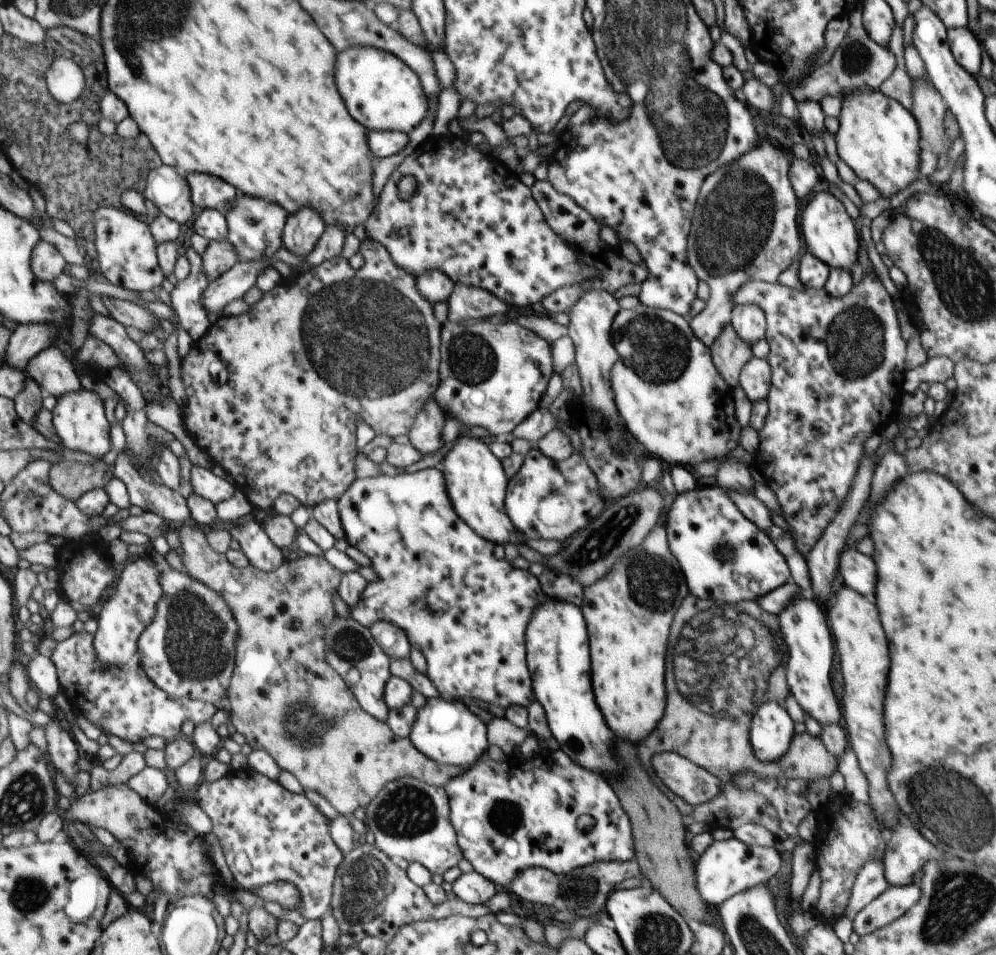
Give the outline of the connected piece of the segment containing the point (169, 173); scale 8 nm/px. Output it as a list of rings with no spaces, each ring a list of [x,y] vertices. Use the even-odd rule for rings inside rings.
[[[163,165],[161,168],[155,169],[147,181],[146,198],[154,202],[163,214],[169,218],[180,222],[182,225],[192,220],[192,216],[196,216],[197,207],[194,205],[193,196],[187,175],[181,174],[176,168]]]

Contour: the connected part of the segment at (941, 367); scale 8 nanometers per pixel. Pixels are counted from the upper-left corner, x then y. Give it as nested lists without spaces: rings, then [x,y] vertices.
[[[946,356],[930,357],[925,364],[906,374],[904,393],[914,393],[921,382],[945,383],[955,372],[955,363]]]

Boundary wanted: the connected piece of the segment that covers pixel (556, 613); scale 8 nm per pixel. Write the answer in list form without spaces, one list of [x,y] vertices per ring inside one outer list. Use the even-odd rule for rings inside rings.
[[[546,599],[543,603],[540,603],[539,606],[536,606],[534,608],[533,614],[531,615],[530,621],[527,623],[526,629],[525,629],[525,648],[527,653],[527,666],[532,678],[532,687],[533,687],[533,696],[535,700],[543,707],[543,710],[545,711],[546,717],[547,717],[547,724],[549,727],[549,730],[551,731],[552,737],[558,742],[558,745],[560,746],[560,750],[562,750],[576,765],[581,765],[584,769],[600,773],[606,780],[610,780],[612,777],[619,776],[621,773],[621,768],[623,767],[618,760],[614,760],[612,758],[612,752],[610,752],[610,742],[612,742],[613,746],[613,740],[614,733],[610,731],[610,728],[608,726],[608,722],[604,722],[604,718],[602,718],[602,712],[598,710],[598,706],[596,706],[596,700],[594,700],[594,696],[596,694],[592,694],[592,684],[590,684],[590,654],[588,654],[588,634],[586,634],[586,624],[584,624],[584,616],[582,616],[582,612],[580,612],[580,608],[578,606],[575,606],[574,604],[570,604],[568,602],[562,601],[561,599]]]

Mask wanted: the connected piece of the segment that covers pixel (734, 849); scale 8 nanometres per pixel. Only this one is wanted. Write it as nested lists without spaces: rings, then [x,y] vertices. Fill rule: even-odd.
[[[734,837],[713,841],[695,860],[694,875],[698,895],[710,906],[718,907],[732,896],[769,881],[780,870],[781,862],[781,853],[774,847],[750,847]]]

